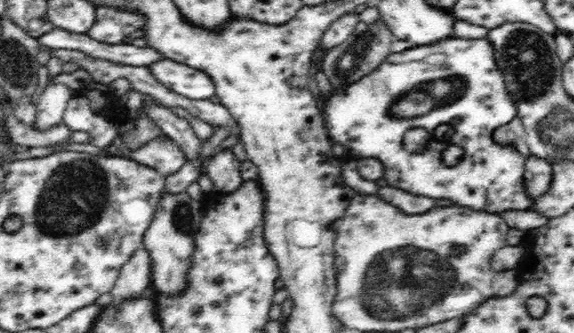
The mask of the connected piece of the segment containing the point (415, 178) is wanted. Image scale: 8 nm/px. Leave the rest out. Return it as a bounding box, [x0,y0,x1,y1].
[322,37,534,213]

